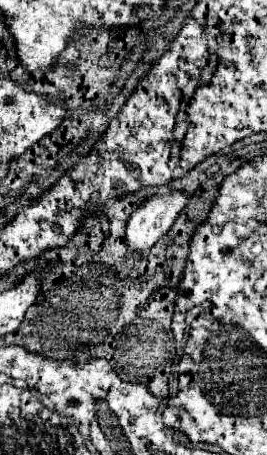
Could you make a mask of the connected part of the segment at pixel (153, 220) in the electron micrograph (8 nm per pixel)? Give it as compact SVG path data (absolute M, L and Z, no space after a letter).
M172 191L170 195L156 195L144 201L126 225L126 245L130 251L148 253L160 237L164 237L180 211L188 205L188 195Z

